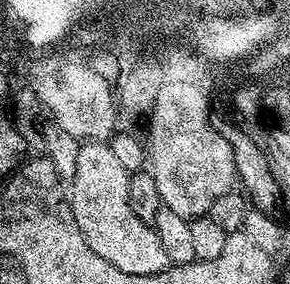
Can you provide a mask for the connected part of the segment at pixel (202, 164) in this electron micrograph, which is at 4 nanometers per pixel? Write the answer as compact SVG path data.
M174 104L174 110L152 108L148 115L148 122L150 122L148 170L152 174L152 178L156 178L156 186L160 189L163 208L176 210L176 214L187 218L207 215L216 198L232 191L230 184L202 184L202 175L214 176L217 172L227 172L230 178L237 177L232 146L213 128L209 117L210 109L209 105L188 107Z

